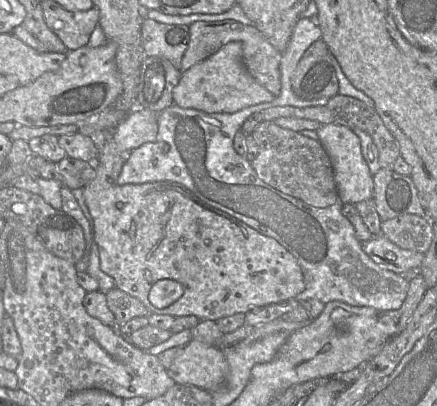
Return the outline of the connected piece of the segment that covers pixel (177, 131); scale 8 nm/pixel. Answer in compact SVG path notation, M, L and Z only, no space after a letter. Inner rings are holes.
M300 17L297 20L290 41L281 53L281 91L271 102L249 106L235 113L206 113L192 108L181 108L175 104L159 112L155 140L141 145L126 155L116 184L169 182L181 185L211 207L241 220L262 235L275 239L297 259L302 269L306 288L295 297L301 304L310 299L319 299L324 304L330 301L342 301L351 306L371 307L379 312L397 310L407 297L410 280L421 274L421 267L404 274L396 274L378 265L363 251L362 243L356 238L353 225L342 214L341 201L326 208L317 208L279 191L262 181L251 162L239 155L233 146L235 134L241 129L244 121L254 113L276 106L308 107L327 104L328 98L303 100L297 97L291 84L292 75L304 52L321 37L320 26L315 25L310 18Z

